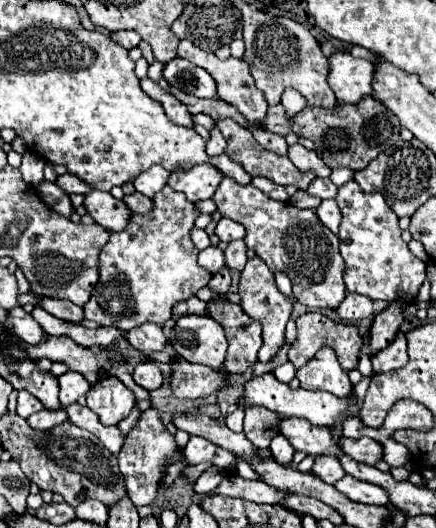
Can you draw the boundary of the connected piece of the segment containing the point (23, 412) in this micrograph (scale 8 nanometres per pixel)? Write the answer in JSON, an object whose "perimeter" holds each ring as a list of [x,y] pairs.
{"perimeter":[[[26,390],[20,392],[20,396],[18,396],[18,410],[16,412],[22,418],[28,418],[28,416],[32,416],[34,412],[38,412],[42,408],[44,408],[44,404],[40,404],[40,400],[36,400],[30,392],[26,392]]]}

